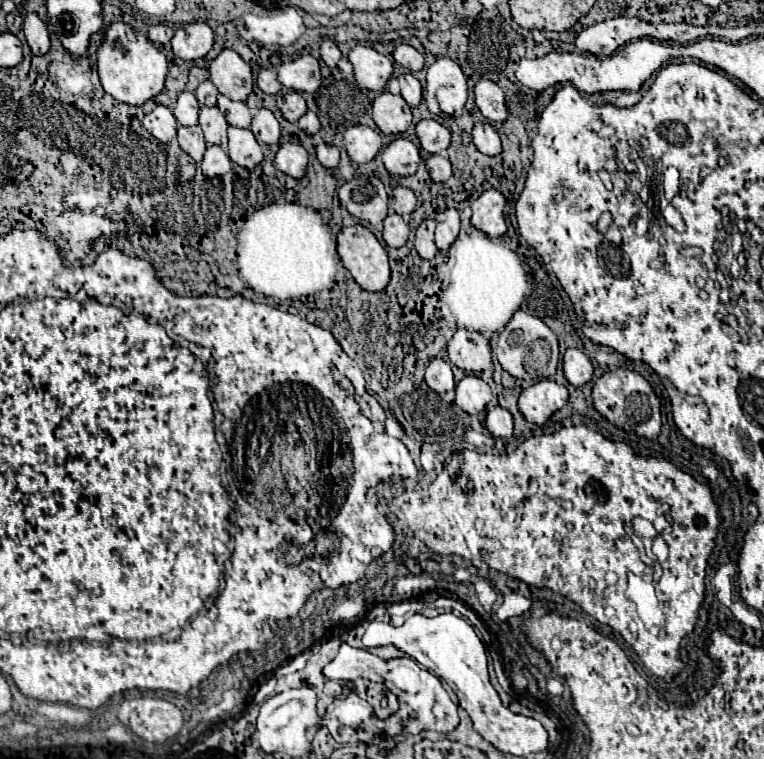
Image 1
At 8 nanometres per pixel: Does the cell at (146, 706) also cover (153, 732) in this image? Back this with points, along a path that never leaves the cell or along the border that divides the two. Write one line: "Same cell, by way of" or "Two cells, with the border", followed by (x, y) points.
Same cell, by way of (148, 721)

